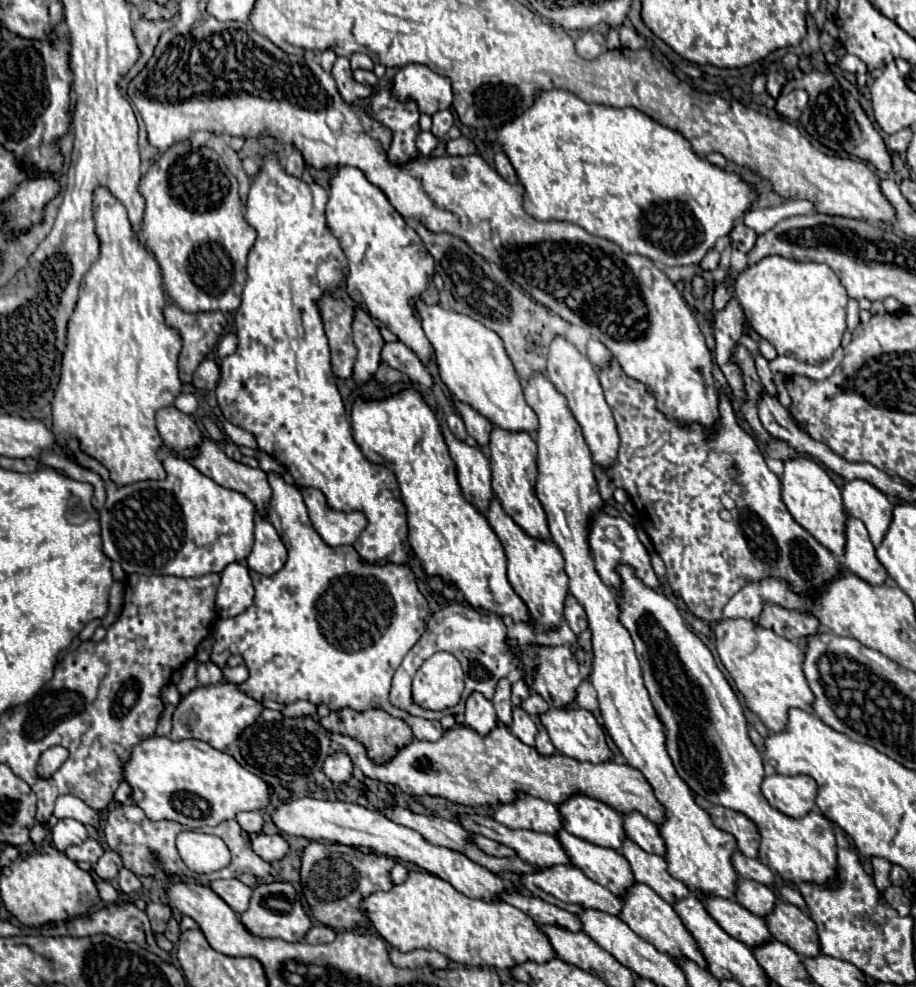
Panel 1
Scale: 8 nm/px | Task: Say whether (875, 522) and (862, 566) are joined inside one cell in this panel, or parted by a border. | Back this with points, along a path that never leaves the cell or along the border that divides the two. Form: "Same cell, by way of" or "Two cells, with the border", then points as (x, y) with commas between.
Two cells, with the border (847, 514), (864, 523), (875, 546)

